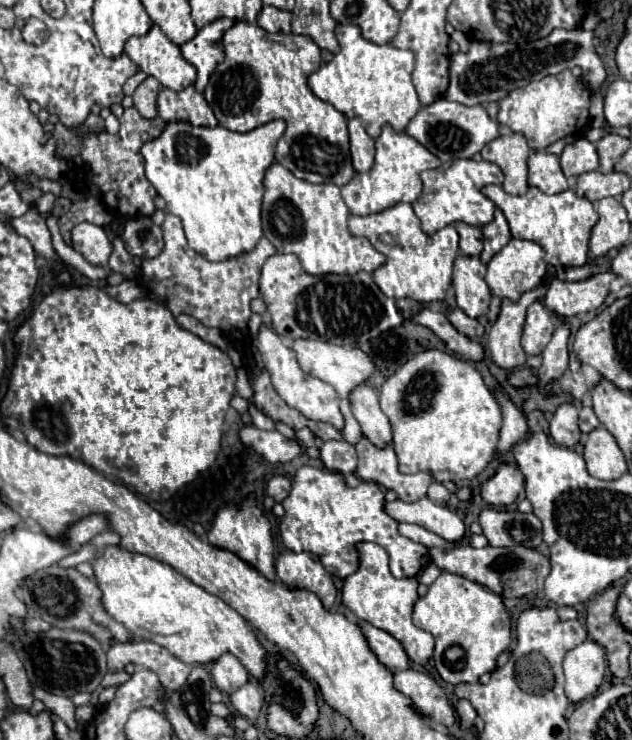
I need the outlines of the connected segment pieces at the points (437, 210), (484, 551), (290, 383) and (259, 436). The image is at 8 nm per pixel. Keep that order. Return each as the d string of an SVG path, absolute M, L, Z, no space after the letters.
M461 158L455 162L445 162L439 168L425 170L421 174L421 180L423 180L423 192L413 202L413 210L421 220L423 232L433 234L453 222L467 222L471 226L483 226L491 222L495 204L481 194L481 188L485 184L501 184L503 172L493 162L485 162L485 160L477 162L471 158Z
M457 546L453 550L443 548L429 548L429 558L445 572L459 574L473 582L483 584L491 592L505 596L505 598L521 598L533 592L533 580L537 580L537 590L541 590L543 580L551 572L549 558L541 554L537 548L531 550L527 546L485 546L481 550L473 546Z
M263 324L259 334L252 339L252 344L259 350L265 370L271 374L271 382L273 388L277 390L277 394L295 410L299 410L301 414L305 414L309 420L321 420L321 422L329 422L335 428L343 428L343 416L339 412L339 396L335 392L335 388L319 378L311 378L307 372L301 370L301 366L297 364L295 358L295 350L291 350L287 344L281 342L281 338L273 332L273 328L269 324Z
M243 426L239 430L239 438L247 448L253 448L257 454L265 456L271 464L291 462L295 456L301 454L297 440L289 440L277 430L265 432L255 426Z

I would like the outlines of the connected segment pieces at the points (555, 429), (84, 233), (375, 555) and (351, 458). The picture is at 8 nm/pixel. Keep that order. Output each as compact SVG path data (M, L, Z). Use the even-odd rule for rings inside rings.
M569 402L561 404L549 422L551 438L567 448L573 448L579 442L581 430L577 426L577 408Z
M81 222L71 230L71 244L87 262L95 266L105 266L113 250L105 230L91 222Z
M361 542L355 544L355 550L359 554L359 570L349 574L343 580L343 604L363 622L373 624L375 628L381 628L385 632L389 632L393 638L397 638L407 656L417 662L423 664L429 660L429 656L433 654L433 636L427 634L425 630L417 628L411 622L411 612L413 612L413 604L419 598L417 594L417 578L395 578L389 572L389 558L387 552L373 542Z
M327 440L321 448L321 460L329 470L335 470L343 476L353 474L357 468L357 452L345 440Z

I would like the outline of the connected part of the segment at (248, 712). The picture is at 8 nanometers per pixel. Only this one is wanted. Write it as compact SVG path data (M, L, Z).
M249 682L243 688L239 688L237 692L233 692L229 696L229 700L231 700L231 706L235 708L235 712L249 720L255 720L263 706L263 696L261 696L259 688Z

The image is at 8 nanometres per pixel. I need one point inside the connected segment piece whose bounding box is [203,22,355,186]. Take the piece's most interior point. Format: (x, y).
(264, 76)

